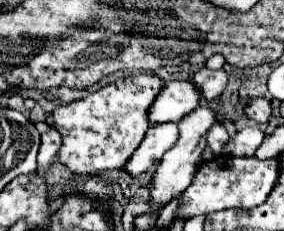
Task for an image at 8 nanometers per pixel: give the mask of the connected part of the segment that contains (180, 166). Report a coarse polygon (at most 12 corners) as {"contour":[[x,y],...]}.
{"contour":[[212,107],[182,117],[178,143],[152,179],[152,213],[178,197],[202,163]]}

